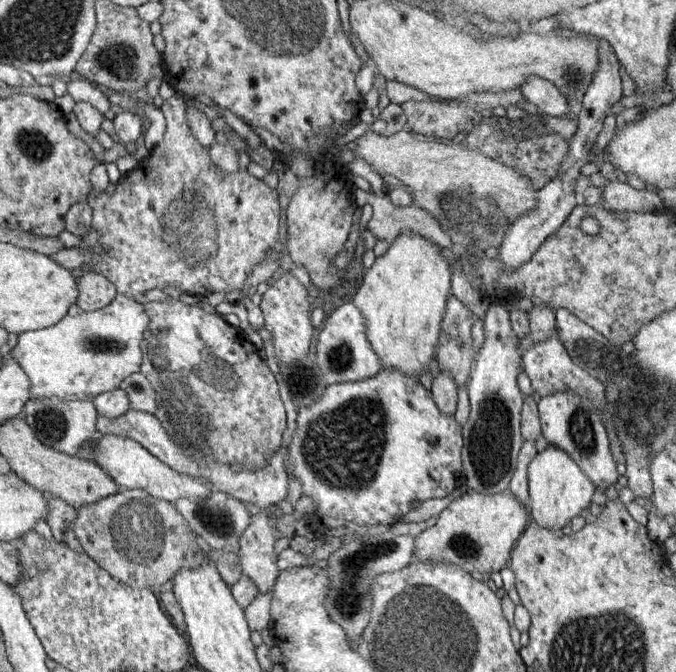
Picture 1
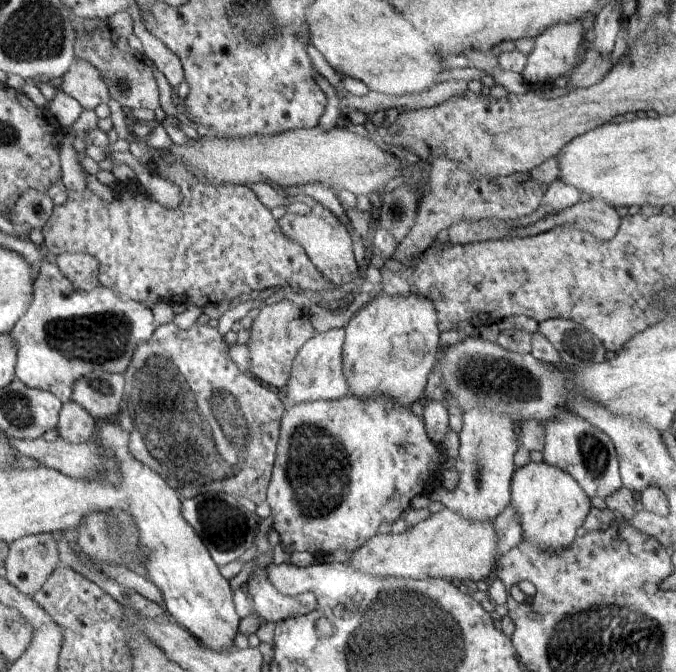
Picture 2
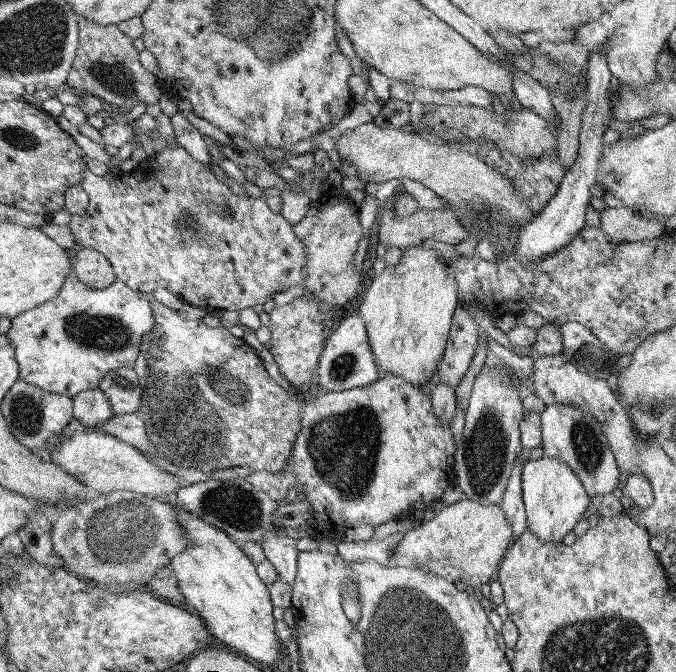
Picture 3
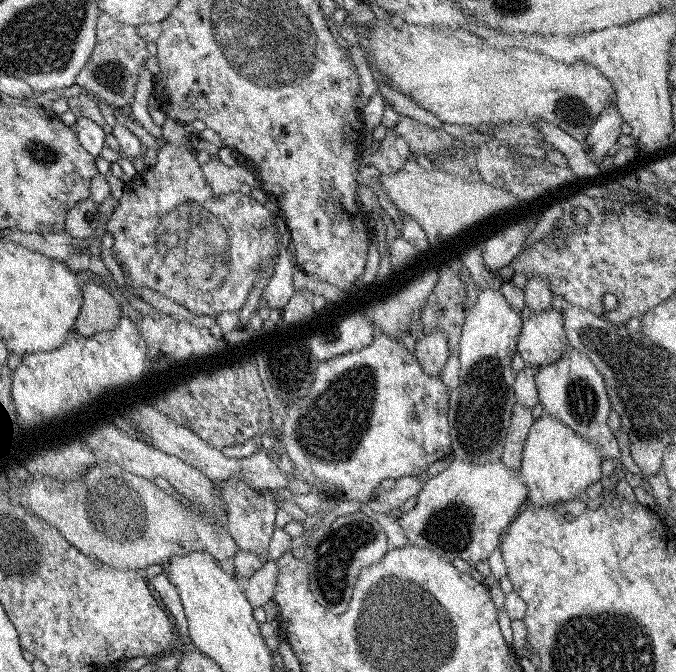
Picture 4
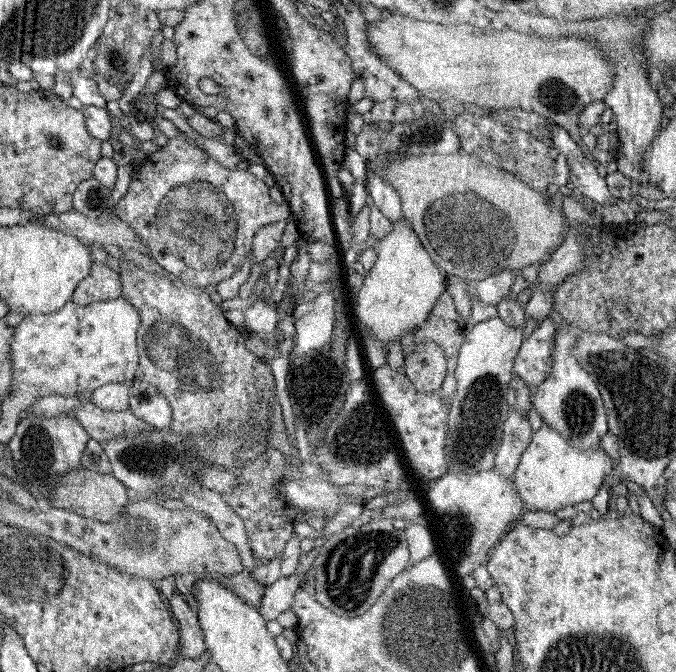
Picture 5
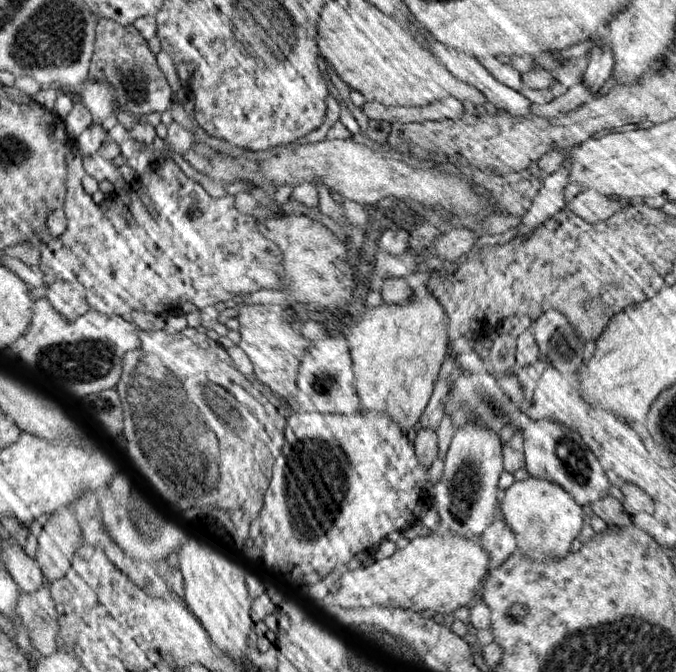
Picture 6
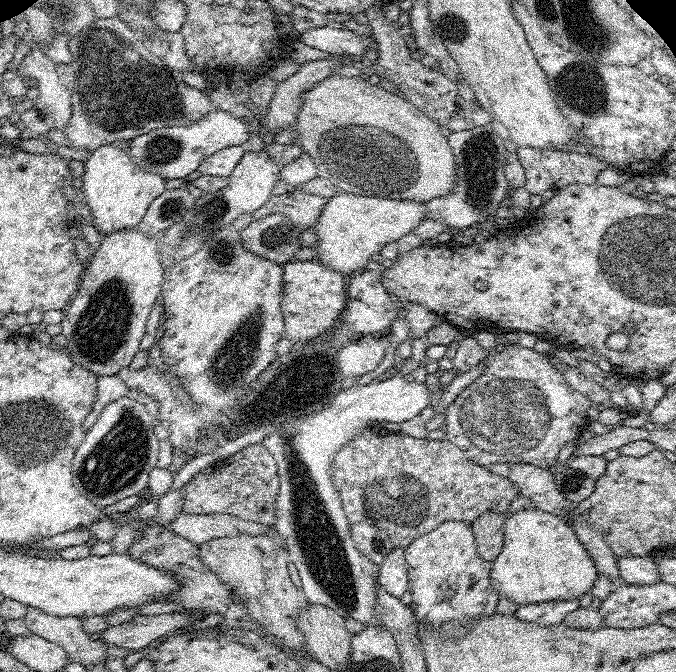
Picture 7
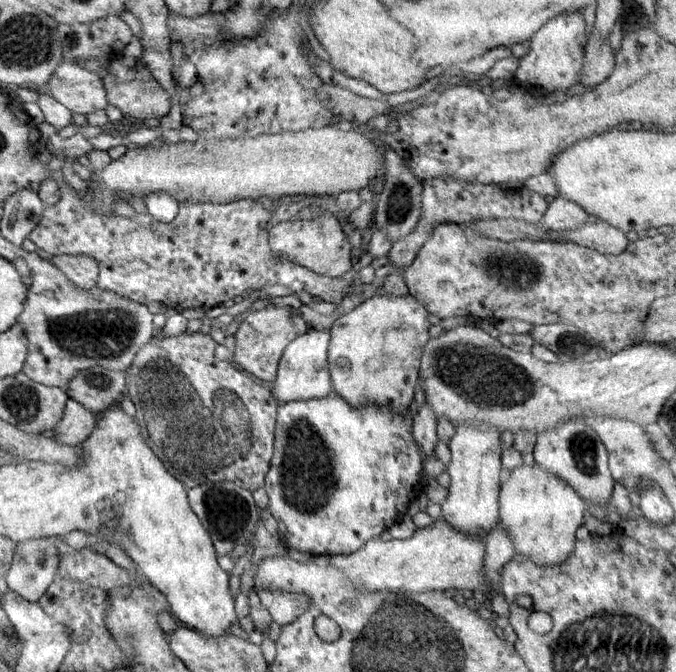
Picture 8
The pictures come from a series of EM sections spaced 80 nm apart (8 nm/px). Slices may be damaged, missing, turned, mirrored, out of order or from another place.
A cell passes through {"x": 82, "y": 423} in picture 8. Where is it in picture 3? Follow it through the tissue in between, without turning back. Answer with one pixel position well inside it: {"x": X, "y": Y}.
{"x": 90, "y": 406}

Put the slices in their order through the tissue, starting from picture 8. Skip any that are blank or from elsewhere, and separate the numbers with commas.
8, 2, 6, 3, 1, 4, 5, 7

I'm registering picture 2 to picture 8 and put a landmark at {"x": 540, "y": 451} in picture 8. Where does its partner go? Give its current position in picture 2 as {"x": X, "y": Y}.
{"x": 551, "y": 455}

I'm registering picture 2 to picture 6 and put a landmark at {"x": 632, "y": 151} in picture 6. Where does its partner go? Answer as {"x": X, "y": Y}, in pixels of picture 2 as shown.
{"x": 640, "y": 147}

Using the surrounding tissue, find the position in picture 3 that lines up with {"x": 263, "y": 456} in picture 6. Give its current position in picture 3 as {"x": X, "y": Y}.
{"x": 282, "y": 438}

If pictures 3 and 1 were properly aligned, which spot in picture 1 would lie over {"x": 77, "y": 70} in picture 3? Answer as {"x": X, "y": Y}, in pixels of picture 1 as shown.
{"x": 88, "y": 57}

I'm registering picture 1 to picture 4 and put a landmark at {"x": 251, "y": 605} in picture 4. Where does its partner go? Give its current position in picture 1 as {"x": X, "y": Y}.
{"x": 252, "y": 625}

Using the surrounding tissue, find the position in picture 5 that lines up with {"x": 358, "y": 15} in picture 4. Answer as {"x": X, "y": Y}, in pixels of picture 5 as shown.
{"x": 339, "y": 8}

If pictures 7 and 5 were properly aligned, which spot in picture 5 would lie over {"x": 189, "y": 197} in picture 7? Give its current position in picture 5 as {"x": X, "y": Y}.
{"x": 516, "y": 405}

